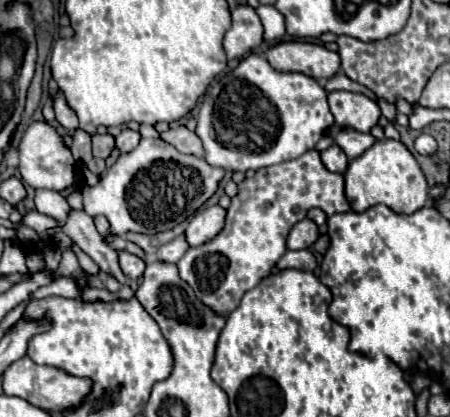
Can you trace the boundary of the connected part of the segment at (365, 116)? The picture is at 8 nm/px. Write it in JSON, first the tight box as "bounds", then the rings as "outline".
{"bounds":[325,92,379,136],"outline":[[[329,92],[327,94],[331,114],[335,118],[333,128],[329,128],[325,134],[331,136],[331,132],[339,132],[343,128],[351,128],[357,132],[369,132],[377,120],[379,120],[379,106],[369,100],[363,94],[353,92]]]}

